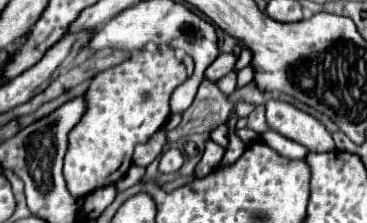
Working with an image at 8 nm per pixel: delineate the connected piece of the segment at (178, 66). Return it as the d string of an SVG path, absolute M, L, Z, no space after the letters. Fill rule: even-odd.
M161 46L157 52L135 52L119 66L97 74L85 92L87 110L69 134L69 148L63 164L69 192L83 198L105 186L105 182L115 182L115 178L119 178L119 166L131 162L133 146L147 142L149 136L165 124L169 116L169 98L185 80L185 66L175 58L169 46Z

